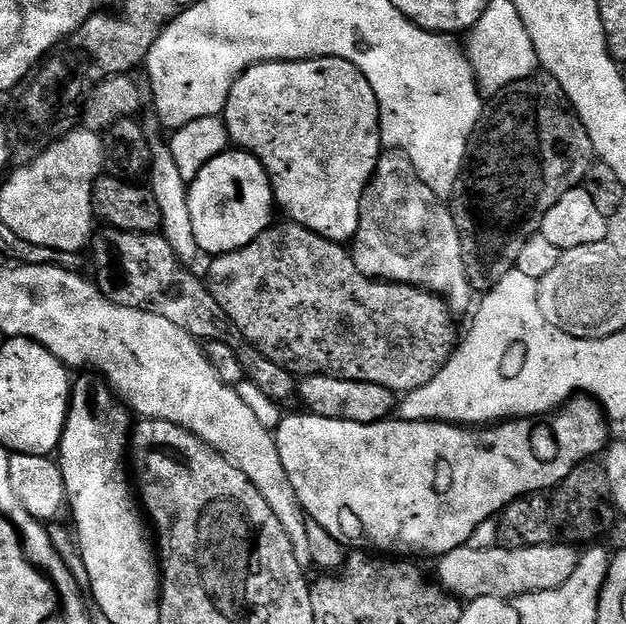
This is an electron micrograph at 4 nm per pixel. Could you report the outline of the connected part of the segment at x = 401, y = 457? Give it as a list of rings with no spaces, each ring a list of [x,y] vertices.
[[[582,394],[568,400],[554,414],[548,414],[539,419],[504,420],[494,426],[460,426],[441,424],[433,420],[401,420],[398,418],[384,419],[377,421],[376,424],[362,424],[361,422],[330,420],[312,414],[304,415],[284,415],[279,427],[274,429],[277,450],[281,454],[282,464],[285,465],[285,474],[289,474],[289,482],[293,482],[293,490],[297,494],[304,512],[310,519],[317,521],[322,528],[329,530],[329,534],[333,534],[333,538],[337,538],[337,542],[341,542],[348,549],[374,550],[376,553],[390,554],[395,558],[419,558],[415,556],[438,558],[464,547],[482,524],[494,521],[499,512],[507,509],[515,499],[545,493],[561,478],[569,476],[570,471],[579,464],[598,457],[609,443],[609,437],[607,437],[609,417],[604,412],[603,405],[598,400]]]

